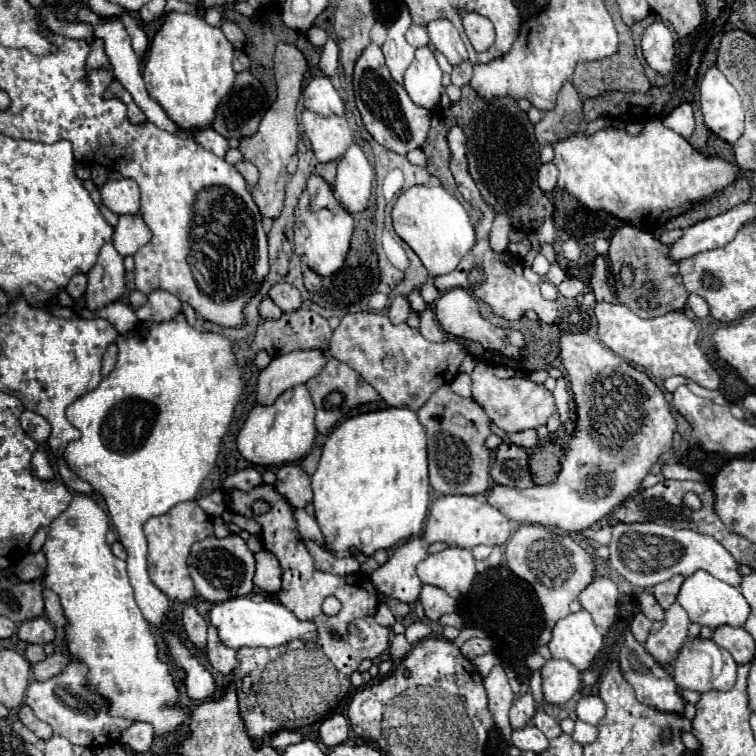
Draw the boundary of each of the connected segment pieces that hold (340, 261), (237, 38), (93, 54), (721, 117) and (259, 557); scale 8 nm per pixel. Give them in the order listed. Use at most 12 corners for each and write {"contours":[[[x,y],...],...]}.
{"contours":[[[320,176],[298,200],[296,254],[320,276],[344,266],[352,216]],[[222,22],[222,32],[236,50],[244,44],[244,34],[234,22]],[[90,40],[86,70],[110,70],[102,40]],[[716,66],[702,78],[706,126],[734,144],[744,132],[736,88]],[[260,550],[256,554],[254,584],[276,594],[282,588],[278,558]]]}

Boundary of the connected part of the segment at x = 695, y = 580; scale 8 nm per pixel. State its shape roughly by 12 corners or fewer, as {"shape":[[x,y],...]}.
{"shape":[[706,570],[688,576],[678,604],[712,630],[744,626],[750,606]]}

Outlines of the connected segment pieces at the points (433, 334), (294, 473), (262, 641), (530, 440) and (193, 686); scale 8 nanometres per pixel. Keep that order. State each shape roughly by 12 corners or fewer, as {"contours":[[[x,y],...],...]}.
{"contours":[[[430,306],[420,316],[420,332],[430,342],[450,340],[438,328]],[[298,464],[276,470],[278,492],[294,506],[312,500],[310,476]],[[230,598],[210,624],[234,650],[314,642],[318,626],[280,602]],[[494,423],[491,430],[505,441],[522,448],[534,448],[538,444],[536,430],[522,430],[516,434],[502,432]],[[176,634],[166,644],[186,672],[184,684],[194,700],[212,698],[212,674],[190,654]]]}

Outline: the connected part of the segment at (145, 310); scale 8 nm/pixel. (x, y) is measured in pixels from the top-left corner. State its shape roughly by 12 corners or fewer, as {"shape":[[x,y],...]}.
{"shape":[[164,290],[136,310],[140,322],[174,320],[182,302]]}

